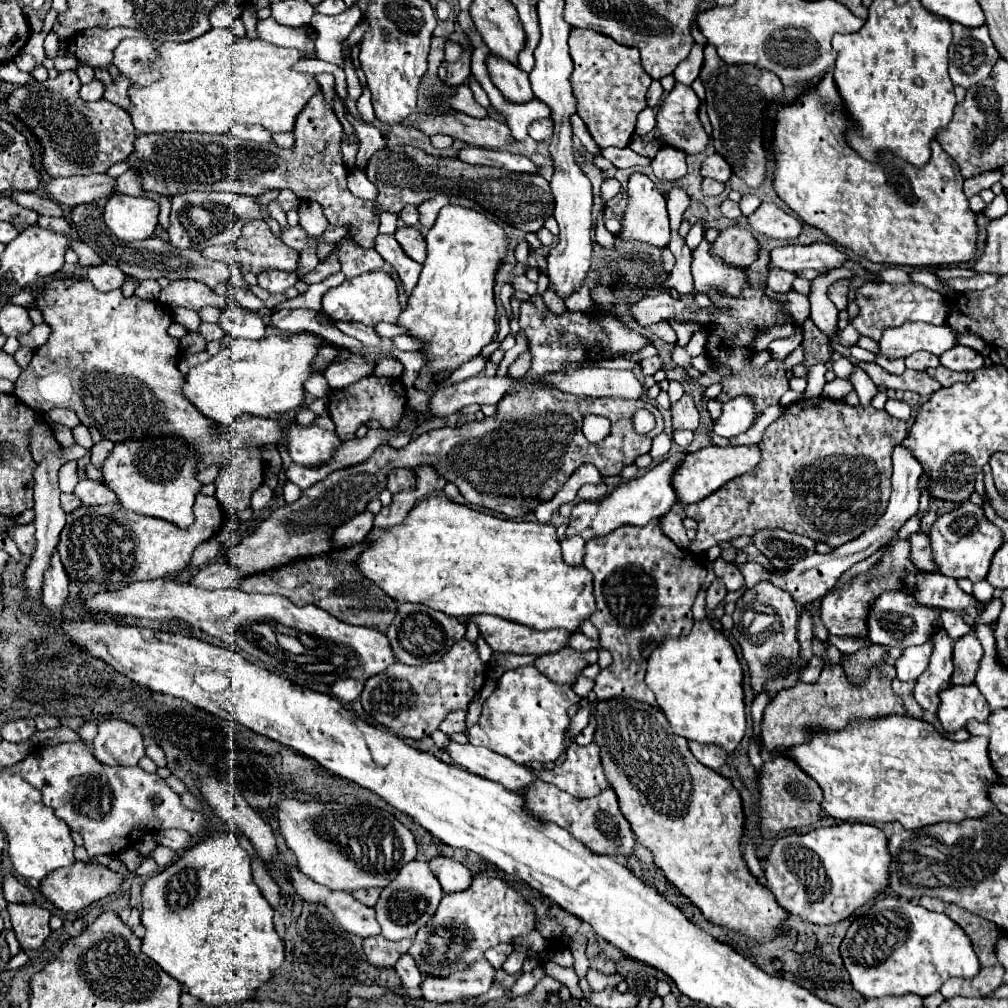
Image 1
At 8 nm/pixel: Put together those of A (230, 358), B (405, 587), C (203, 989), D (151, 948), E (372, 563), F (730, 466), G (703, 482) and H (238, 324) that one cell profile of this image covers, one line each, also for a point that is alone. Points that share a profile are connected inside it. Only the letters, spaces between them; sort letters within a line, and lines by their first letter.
A
B E
C D
F G
H

